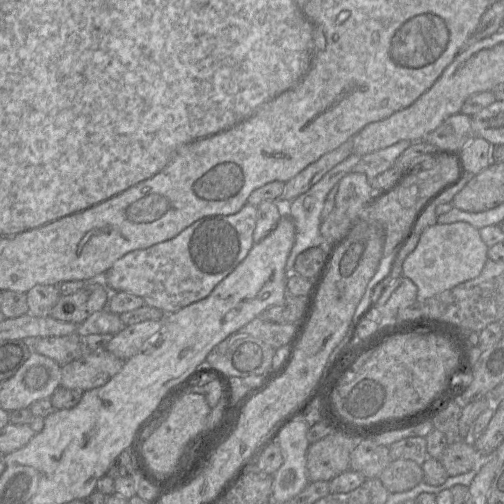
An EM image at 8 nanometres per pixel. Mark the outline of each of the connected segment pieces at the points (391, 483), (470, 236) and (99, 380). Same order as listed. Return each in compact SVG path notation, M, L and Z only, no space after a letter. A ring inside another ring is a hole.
M410 459L393 460L378 476L390 493L408 491L423 481L423 470Z
M468 222L437 223L424 230L416 248L404 260L402 276L416 285L417 300L425 301L478 277L488 260L488 249L479 230Z
M106 349L87 353L62 365L60 386L82 392L100 387L121 370L124 361Z

